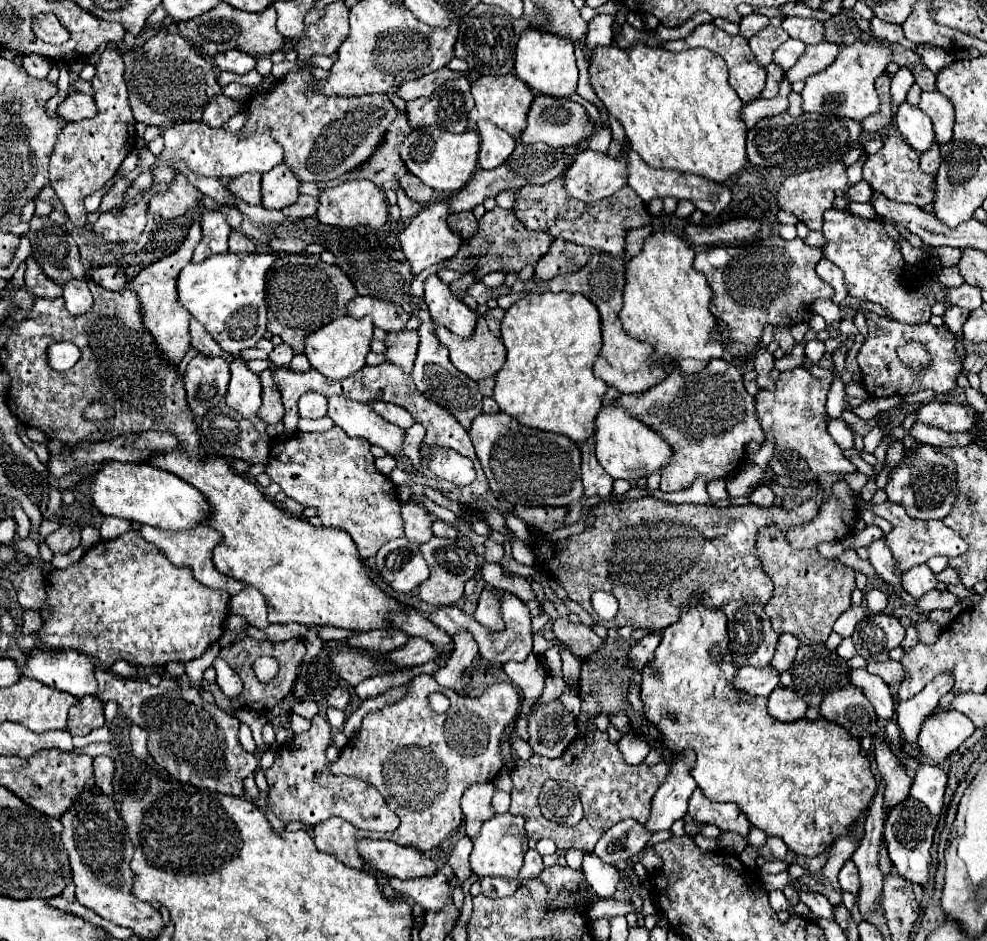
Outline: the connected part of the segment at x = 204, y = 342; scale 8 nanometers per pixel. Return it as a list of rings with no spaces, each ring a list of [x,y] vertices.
[[[191,321],[191,347],[193,347],[197,353],[203,353],[203,355],[223,357],[223,359],[227,359],[227,361],[233,361],[233,359],[235,359],[235,355],[225,353],[225,351],[209,337],[209,333],[205,333],[205,329],[201,329],[199,321]]]

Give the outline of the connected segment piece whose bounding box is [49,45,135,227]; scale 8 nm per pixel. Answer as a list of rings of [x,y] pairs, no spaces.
[[[109,45],[95,65],[95,77],[91,79],[93,99],[97,105],[97,115],[93,119],[69,121],[61,129],[57,143],[51,153],[49,163],[49,181],[55,189],[55,195],[65,207],[69,221],[77,227],[87,225],[87,211],[83,207],[83,199],[103,189],[121,167],[123,159],[135,145],[135,119],[129,103],[127,85],[123,81],[123,59],[115,45]]]

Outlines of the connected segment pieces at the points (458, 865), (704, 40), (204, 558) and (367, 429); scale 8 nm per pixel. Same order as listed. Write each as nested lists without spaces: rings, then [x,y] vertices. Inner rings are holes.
[[[461,837],[455,843],[451,855],[447,857],[449,865],[453,867],[453,871],[455,871],[457,879],[459,879],[459,887],[471,877],[471,869],[469,869],[469,853],[471,853],[471,849],[473,849],[471,847],[471,839],[469,837]]]
[[[703,23],[689,37],[677,39],[677,41],[667,41],[667,43],[663,43],[663,47],[667,51],[683,51],[683,49],[691,49],[691,47],[707,47],[707,49],[719,53],[725,59],[727,67],[729,67],[729,83],[737,91],[737,95],[739,95],[739,99],[743,103],[749,103],[749,101],[757,99],[761,95],[761,91],[765,89],[765,67],[761,67],[757,63],[757,59],[753,57],[753,51],[751,51],[747,39],[741,37],[741,35],[729,35],[723,29],[715,27],[713,23]]]
[[[143,525],[141,527],[141,535],[147,541],[151,541],[153,545],[157,545],[157,549],[161,549],[161,553],[173,565],[177,565],[177,567],[189,567],[193,571],[193,577],[199,583],[203,583],[203,585],[207,585],[211,589],[217,589],[217,591],[225,591],[225,593],[229,593],[229,597],[233,597],[235,593],[239,593],[245,587],[245,583],[235,581],[235,579],[231,579],[231,577],[227,577],[223,573],[217,573],[211,557],[213,557],[215,545],[221,541],[221,533],[217,533],[215,529],[211,529],[211,527],[205,525],[205,527],[197,527],[197,529],[189,531],[189,533],[173,533],[173,531],[163,531],[163,529],[157,529],[157,527],[145,527]]]
[[[331,397],[329,413],[335,425],[339,425],[349,437],[361,437],[371,441],[373,445],[383,447],[389,455],[401,455],[403,445],[403,429],[397,429],[393,423],[381,419],[371,405],[359,403],[347,397]]]

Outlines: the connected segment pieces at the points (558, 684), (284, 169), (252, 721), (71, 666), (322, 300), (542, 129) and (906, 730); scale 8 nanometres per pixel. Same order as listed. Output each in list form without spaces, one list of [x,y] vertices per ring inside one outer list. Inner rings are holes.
[[[547,677],[547,679],[545,679],[545,687],[543,687],[543,695],[541,695],[541,699],[537,701],[537,705],[549,703],[549,701],[553,701],[553,699],[559,699],[561,693],[563,693],[563,689],[565,689],[565,681],[563,681],[561,677]]]
[[[275,165],[263,173],[261,183],[261,205],[265,209],[283,209],[293,205],[299,197],[299,181],[293,177],[287,165]]]
[[[249,709],[236,710],[235,716],[240,723],[245,723],[251,729],[252,736],[256,742],[257,747],[266,747],[262,738],[262,728],[267,724],[267,719],[264,714],[258,713]]]
[[[35,649],[33,655],[29,655],[27,669],[23,669],[21,673],[53,689],[71,693],[77,699],[85,695],[97,697],[99,693],[95,679],[95,663],[85,653],[77,653],[73,649],[65,651]]]
[[[279,253],[279,259],[271,265],[267,273],[267,285],[265,285],[265,303],[267,303],[267,329],[273,335],[279,335],[283,343],[287,343],[295,353],[305,353],[305,337],[319,327],[327,325],[329,321],[347,315],[347,303],[357,297],[357,291],[349,277],[337,267],[327,265],[323,261],[311,261],[319,259],[319,255],[287,255]]]
[[[537,95],[529,117],[527,117],[527,127],[521,133],[519,141],[521,143],[547,143],[551,147],[569,147],[569,145],[579,145],[581,141],[587,141],[593,133],[593,123],[587,117],[587,111],[583,105],[571,101],[571,99],[563,99],[563,97],[547,97],[547,95]]]
[[[941,673],[933,681],[929,681],[917,695],[907,701],[899,701],[897,707],[897,725],[903,731],[903,739],[907,743],[917,743],[917,735],[921,731],[921,723],[929,713],[935,711],[939,699],[953,689],[953,675]]]

